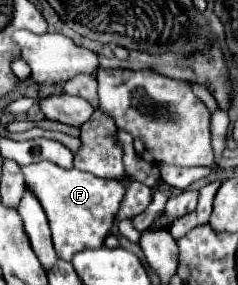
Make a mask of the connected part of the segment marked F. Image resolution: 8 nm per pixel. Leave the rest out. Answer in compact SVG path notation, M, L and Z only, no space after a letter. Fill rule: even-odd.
M39 161L21 167L21 173L25 177L25 189L31 189L31 193L39 197L39 203L47 213L55 251L61 259L71 261L71 257L79 251L103 245L125 193L119 181L97 179L91 173L77 169L63 169L51 161Z

